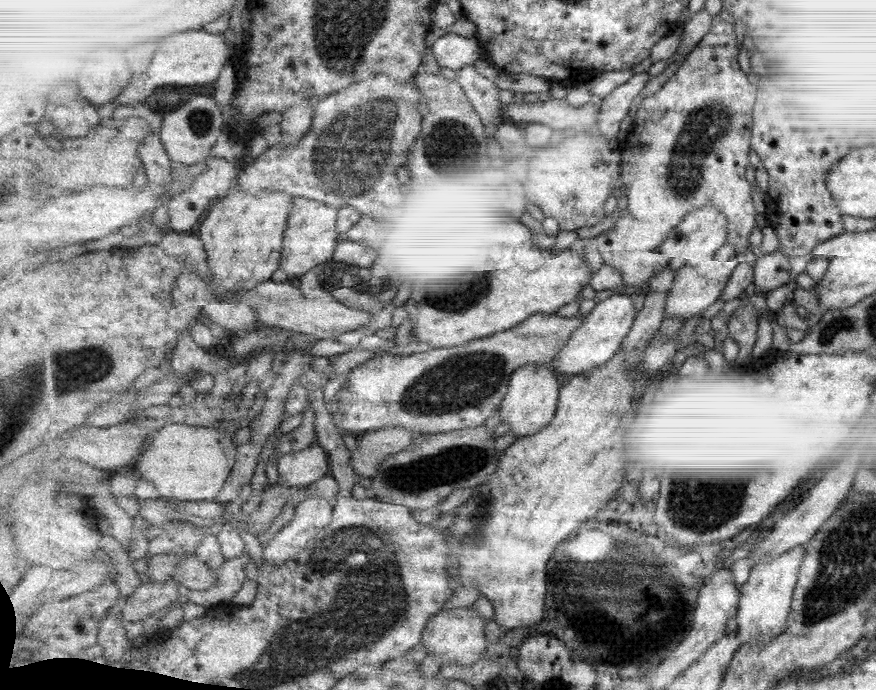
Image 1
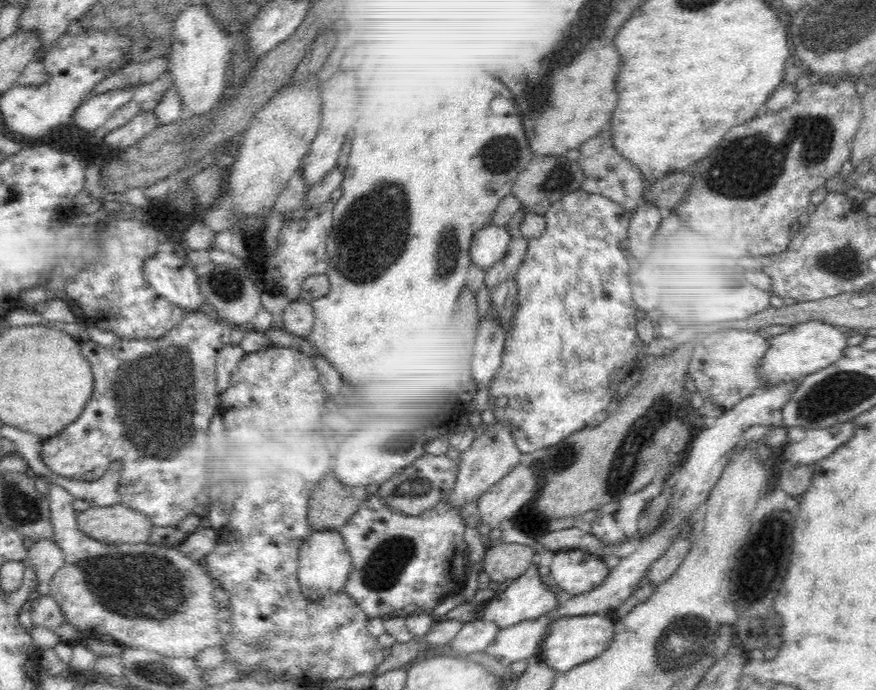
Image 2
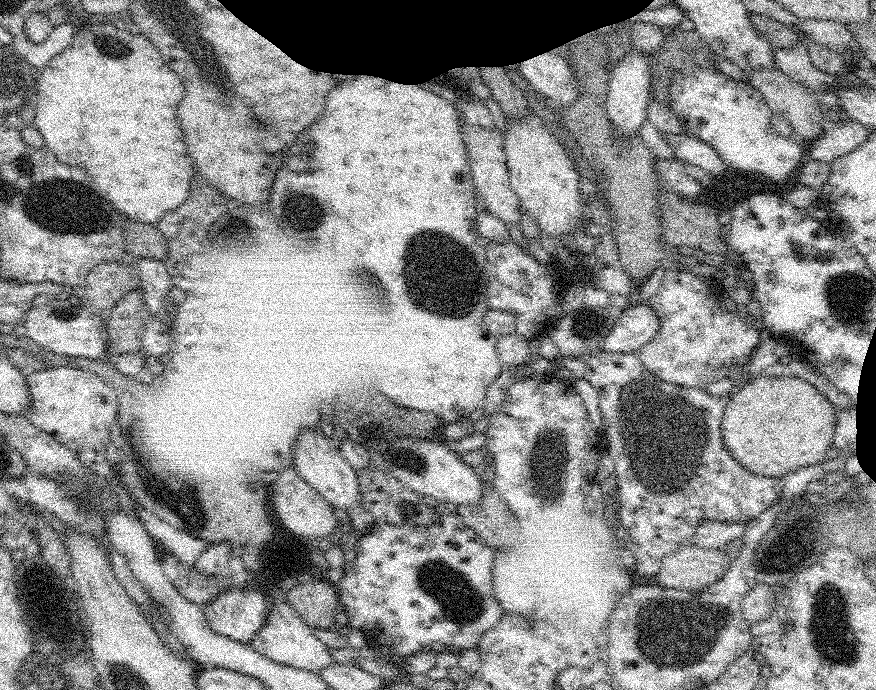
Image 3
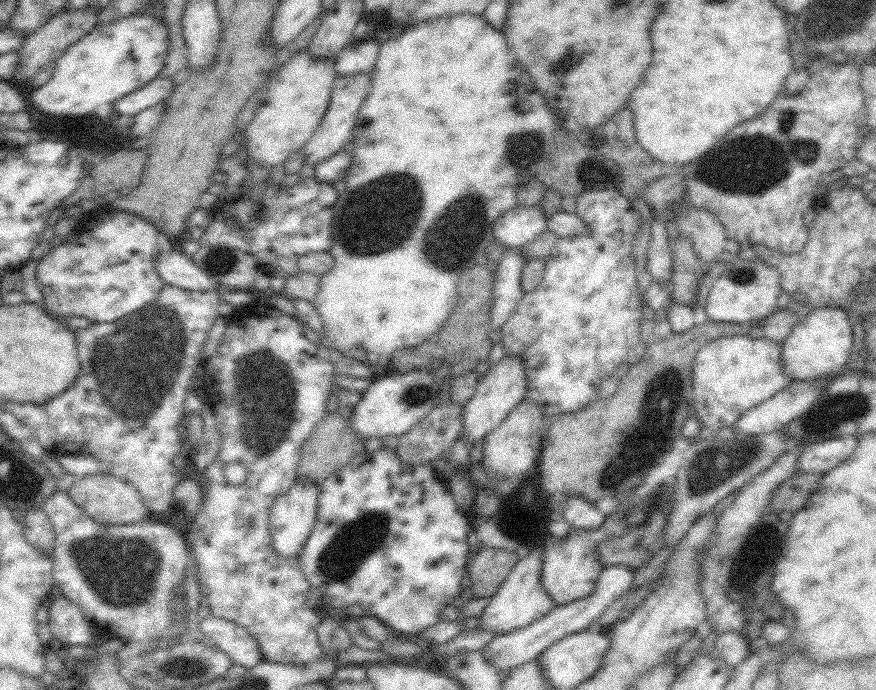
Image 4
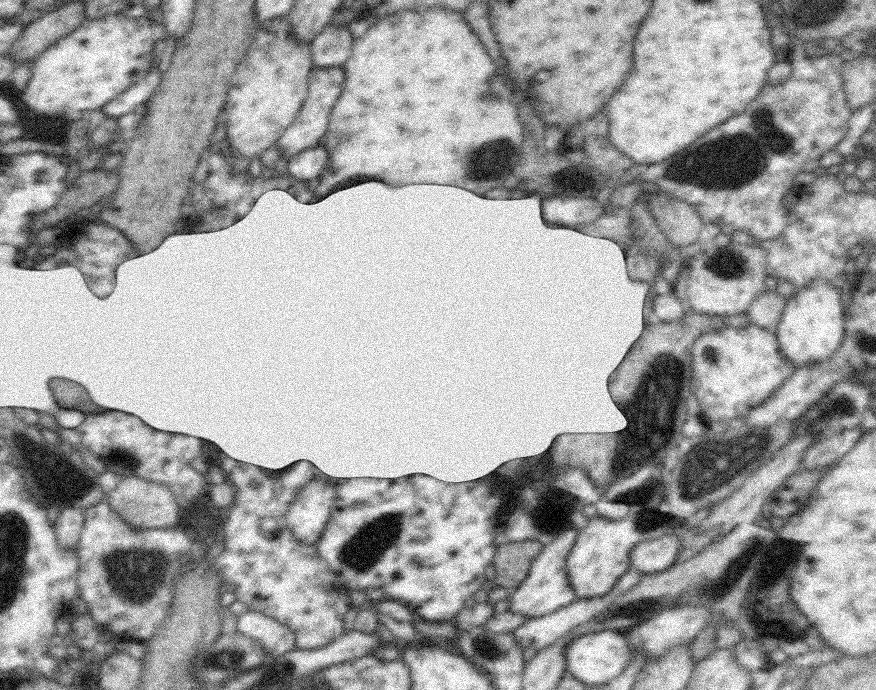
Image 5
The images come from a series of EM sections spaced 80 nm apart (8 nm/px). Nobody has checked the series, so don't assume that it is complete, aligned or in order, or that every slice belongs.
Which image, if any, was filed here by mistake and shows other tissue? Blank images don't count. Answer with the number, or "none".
1

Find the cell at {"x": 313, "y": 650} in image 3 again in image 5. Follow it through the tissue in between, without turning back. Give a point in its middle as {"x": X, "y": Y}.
{"x": 544, "y": 589}

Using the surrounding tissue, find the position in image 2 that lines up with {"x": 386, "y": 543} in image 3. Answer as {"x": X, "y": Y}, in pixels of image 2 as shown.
{"x": 442, "y": 514}

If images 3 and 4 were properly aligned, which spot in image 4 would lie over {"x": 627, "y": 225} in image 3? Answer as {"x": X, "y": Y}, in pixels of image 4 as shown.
{"x": 188, "y": 172}

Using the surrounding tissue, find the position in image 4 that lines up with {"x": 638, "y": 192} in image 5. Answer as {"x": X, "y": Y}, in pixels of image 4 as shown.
{"x": 666, "y": 191}

